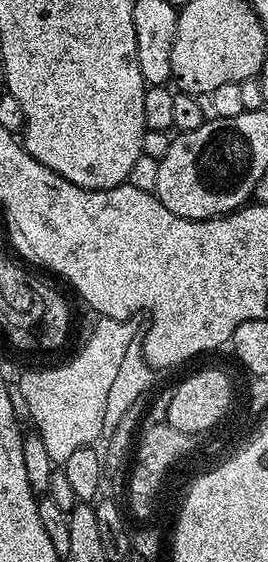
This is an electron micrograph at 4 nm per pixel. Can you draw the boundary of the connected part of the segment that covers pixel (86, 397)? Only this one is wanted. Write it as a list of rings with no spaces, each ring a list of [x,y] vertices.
[[[103,317],[96,321],[89,339],[70,362],[49,366],[46,370],[29,370],[21,378],[21,398],[29,409],[32,429],[43,440],[47,456],[51,456],[55,464],[65,463],[67,456],[84,446],[93,446],[101,438],[103,412],[107,412],[111,383],[123,365],[127,348],[138,337],[132,321]]]

